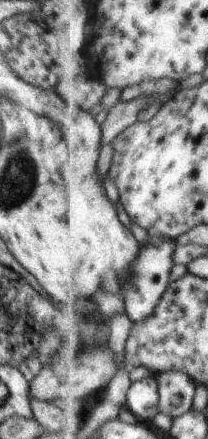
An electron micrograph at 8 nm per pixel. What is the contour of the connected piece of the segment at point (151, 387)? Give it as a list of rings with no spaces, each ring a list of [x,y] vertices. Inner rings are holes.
[[[151,376],[133,383],[129,392],[130,409],[139,421],[152,421],[161,412],[161,390],[158,376]]]

